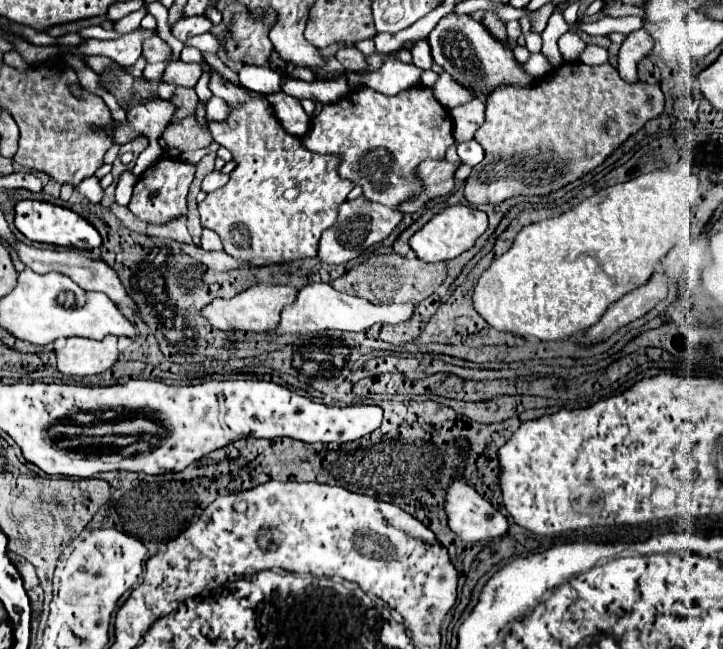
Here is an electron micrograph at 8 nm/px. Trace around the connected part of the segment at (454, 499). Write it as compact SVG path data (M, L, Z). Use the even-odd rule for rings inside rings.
M457 478L449 486L445 510L451 530L463 542L501 538L507 532L507 518L467 486L463 478Z

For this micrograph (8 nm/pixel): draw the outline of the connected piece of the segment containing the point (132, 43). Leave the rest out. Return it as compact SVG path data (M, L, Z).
M139 28L117 40L93 40L91 38L77 48L83 54L101 54L101 56L111 58L121 68L131 68L137 62L137 58L141 56L141 42L147 36L149 34L143 28Z

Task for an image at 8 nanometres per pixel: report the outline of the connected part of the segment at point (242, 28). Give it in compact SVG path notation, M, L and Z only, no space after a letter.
M271 8L233 14L223 40L227 56L247 66L267 66L269 56L275 50L269 40L269 30L275 22L277 14Z

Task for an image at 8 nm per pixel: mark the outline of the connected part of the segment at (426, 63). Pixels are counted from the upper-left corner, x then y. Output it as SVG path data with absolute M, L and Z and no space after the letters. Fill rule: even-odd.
M427 40L417 42L417 44L411 48L411 56L413 56L411 64L415 64L415 66L421 68L421 70L429 70L429 68L433 66L433 62L431 62L431 48L427 46Z

